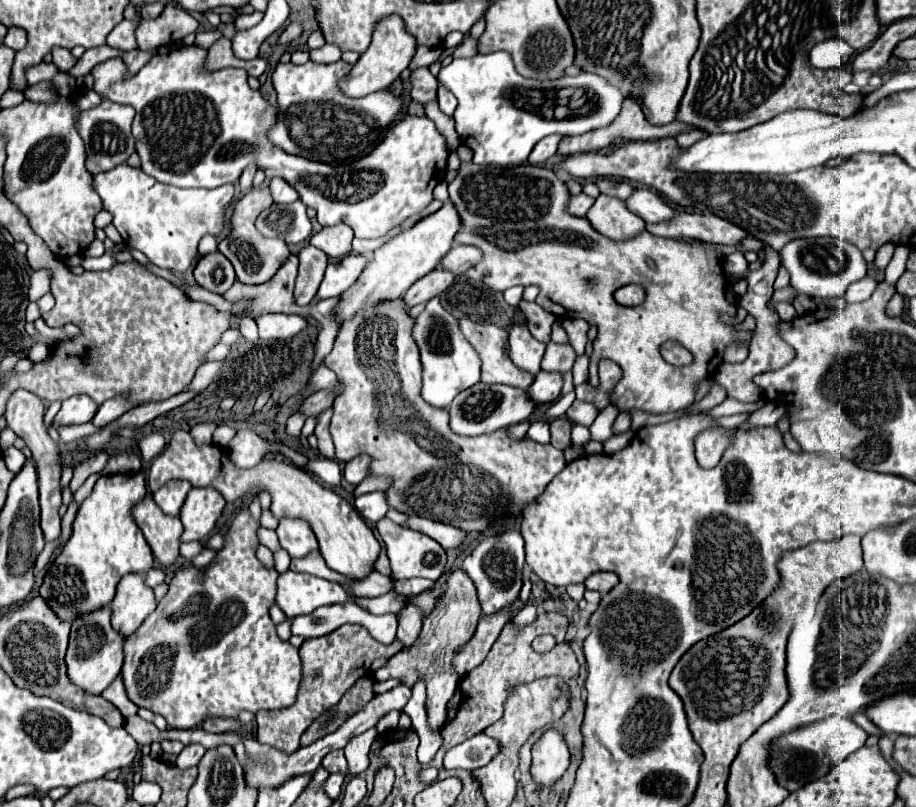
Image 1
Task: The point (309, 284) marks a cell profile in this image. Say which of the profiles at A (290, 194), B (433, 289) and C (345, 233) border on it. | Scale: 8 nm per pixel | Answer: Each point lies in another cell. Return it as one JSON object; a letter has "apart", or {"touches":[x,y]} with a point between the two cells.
{"A":"apart","B":"apart","C":{"touches":[320,249]}}

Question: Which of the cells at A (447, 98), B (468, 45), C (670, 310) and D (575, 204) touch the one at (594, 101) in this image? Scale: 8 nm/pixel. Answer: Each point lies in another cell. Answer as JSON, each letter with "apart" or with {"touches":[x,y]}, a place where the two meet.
{"A":{"touches":[453,95]},"B":{"touches":[466,57]},"C":{"touches":[496,165]},"D":"apart"}

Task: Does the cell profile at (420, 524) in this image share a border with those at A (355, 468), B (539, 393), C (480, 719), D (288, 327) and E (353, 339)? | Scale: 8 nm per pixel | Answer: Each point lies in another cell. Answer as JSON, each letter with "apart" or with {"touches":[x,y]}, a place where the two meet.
{"A":"apart","B":"apart","C":"apart","D":"apart","E":{"touches":[439,522]}}

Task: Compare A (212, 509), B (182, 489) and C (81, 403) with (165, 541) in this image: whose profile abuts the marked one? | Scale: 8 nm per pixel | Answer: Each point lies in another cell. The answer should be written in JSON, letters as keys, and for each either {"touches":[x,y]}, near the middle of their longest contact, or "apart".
{"A":{"touches":[182,527]},"B":{"touches":[161,508]},"C":"apart"}

